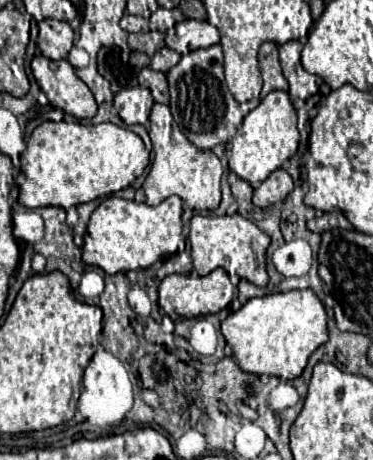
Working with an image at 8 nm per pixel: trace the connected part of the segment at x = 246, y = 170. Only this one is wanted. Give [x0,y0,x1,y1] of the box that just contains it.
[228,91,299,187]

